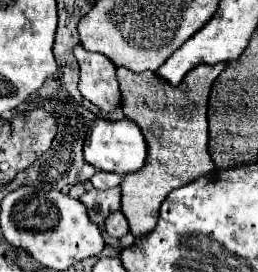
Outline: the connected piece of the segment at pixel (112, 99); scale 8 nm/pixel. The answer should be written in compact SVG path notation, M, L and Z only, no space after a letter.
M77 45L73 55L81 67L79 91L101 111L115 111L121 105L121 91L115 77L115 65L101 53L91 53Z

